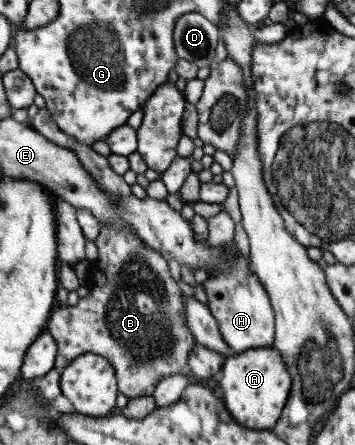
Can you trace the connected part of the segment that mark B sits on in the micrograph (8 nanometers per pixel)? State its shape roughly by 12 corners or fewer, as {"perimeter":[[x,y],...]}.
{"perimeter":[[100,224],[53,369],[95,354],[149,396],[195,340],[166,260]]}

